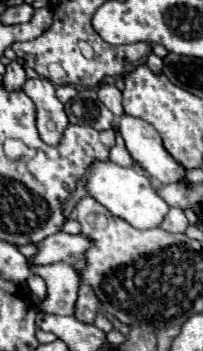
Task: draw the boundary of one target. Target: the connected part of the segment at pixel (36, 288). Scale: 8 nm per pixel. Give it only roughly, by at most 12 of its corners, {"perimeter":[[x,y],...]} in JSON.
{"perimeter":[[28,279],[28,287],[40,301],[46,299],[46,283]]}

